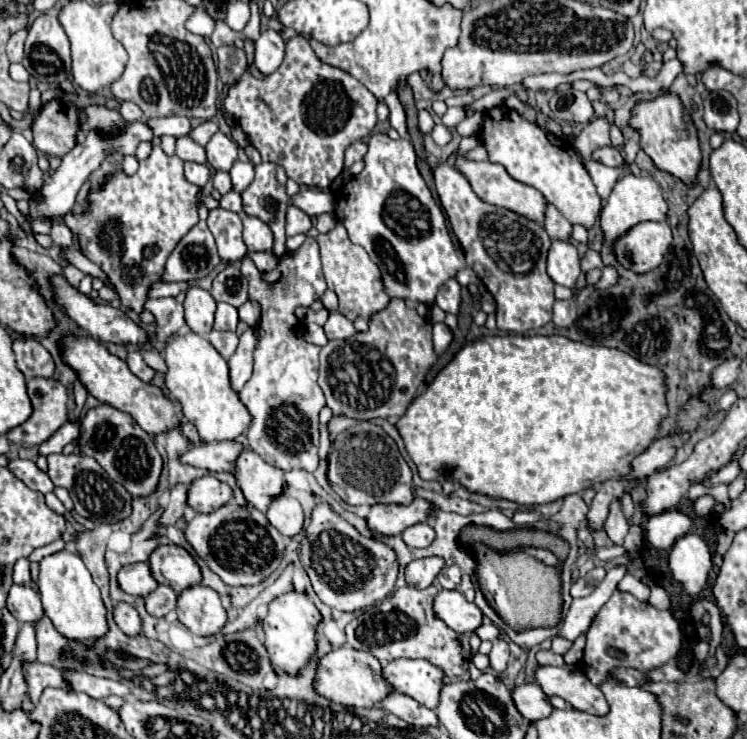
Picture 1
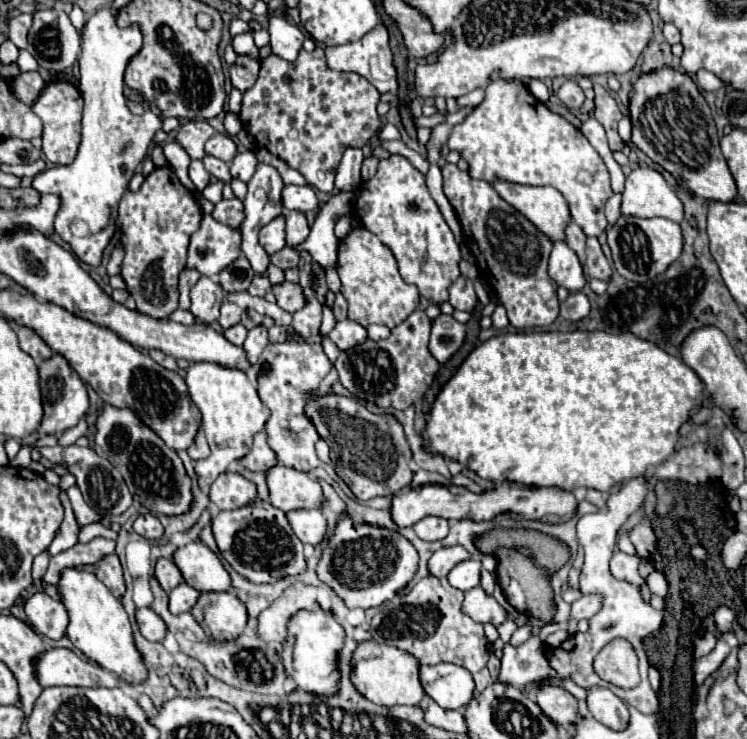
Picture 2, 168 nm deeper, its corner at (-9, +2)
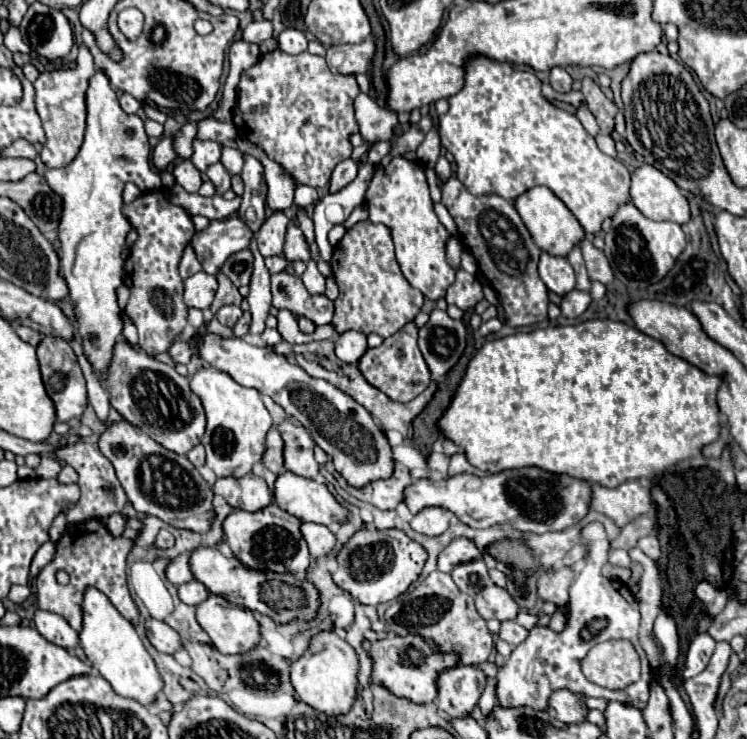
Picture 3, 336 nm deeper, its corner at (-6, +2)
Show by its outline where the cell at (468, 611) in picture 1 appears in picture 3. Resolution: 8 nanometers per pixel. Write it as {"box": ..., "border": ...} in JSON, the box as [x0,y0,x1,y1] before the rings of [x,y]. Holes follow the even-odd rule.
{"box":[475,584,517,622],"border":[[[495,584],[485,586],[475,596],[475,608],[479,616],[485,620],[497,618],[499,622],[503,622],[503,620],[515,620],[517,616],[515,600],[503,588],[497,588]]]}

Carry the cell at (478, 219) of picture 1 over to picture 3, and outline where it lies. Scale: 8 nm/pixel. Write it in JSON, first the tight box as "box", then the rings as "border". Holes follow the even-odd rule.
{"box":[441,176,549,328],"border":[[[451,176],[443,184],[441,192],[443,192],[441,202],[453,216],[457,230],[461,234],[461,242],[477,258],[479,270],[491,282],[501,300],[501,306],[505,310],[505,324],[517,328],[547,320],[549,292],[537,274],[541,248],[533,242],[529,230],[525,228],[513,204],[497,194],[473,196],[455,176]]]}

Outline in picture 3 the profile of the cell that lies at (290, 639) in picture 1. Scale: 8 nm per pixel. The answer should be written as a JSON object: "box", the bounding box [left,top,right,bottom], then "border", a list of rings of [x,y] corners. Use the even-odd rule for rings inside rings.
{"box":[291,630,357,716],"border":[[[331,630],[319,632],[317,636],[313,636],[309,650],[303,652],[303,656],[299,656],[293,664],[291,664],[291,684],[295,688],[295,692],[299,694],[299,698],[303,702],[307,702],[309,706],[329,714],[329,716],[337,716],[337,714],[345,714],[353,702],[355,702],[355,686],[357,686],[357,654],[355,650],[337,634],[333,634]]]}

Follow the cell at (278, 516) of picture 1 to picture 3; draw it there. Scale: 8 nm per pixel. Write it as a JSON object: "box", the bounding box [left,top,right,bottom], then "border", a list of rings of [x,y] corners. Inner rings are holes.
{"box":[301,522,335,556],"border":[[[301,522],[301,534],[305,538],[305,542],[309,544],[309,552],[313,556],[325,556],[333,546],[335,546],[335,536],[333,532],[323,526],[323,524],[315,524],[315,522]]]}

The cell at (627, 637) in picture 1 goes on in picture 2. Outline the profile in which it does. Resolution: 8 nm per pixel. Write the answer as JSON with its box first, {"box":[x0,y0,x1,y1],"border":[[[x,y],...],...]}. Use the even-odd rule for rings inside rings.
{"box":[544,476,664,714],"border":[[[644,476],[632,478],[632,480],[624,482],[618,492],[610,494],[604,510],[594,512],[594,514],[586,514],[586,516],[582,516],[578,520],[578,542],[584,548],[584,566],[582,566],[582,572],[580,572],[580,592],[582,594],[598,594],[598,596],[602,596],[602,608],[600,608],[600,612],[596,616],[592,616],[588,620],[588,630],[584,634],[574,634],[568,640],[564,640],[558,648],[546,648],[544,654],[546,654],[548,666],[556,672],[556,678],[560,678],[560,680],[570,678],[572,682],[576,682],[584,690],[590,690],[590,686],[608,688],[618,698],[622,698],[628,706],[634,706],[642,714],[654,714],[654,712],[658,712],[658,696],[654,694],[654,690],[650,688],[650,682],[648,682],[648,668],[650,668],[650,664],[648,664],[642,640],[660,628],[664,612],[658,612],[650,604],[646,604],[642,600],[642,596],[640,596],[638,586],[634,586],[630,582],[616,580],[610,574],[610,568],[608,568],[608,562],[610,562],[610,558],[614,554],[614,544],[616,544],[618,528],[626,522],[626,518],[632,512],[636,512],[642,506],[646,494],[648,494],[646,478]],[[614,638],[626,638],[628,642],[632,642],[632,646],[636,648],[636,652],[640,656],[642,682],[636,688],[632,688],[632,690],[624,690],[624,688],[618,688],[618,686],[614,686],[610,682],[604,682],[592,670],[594,656]]]}

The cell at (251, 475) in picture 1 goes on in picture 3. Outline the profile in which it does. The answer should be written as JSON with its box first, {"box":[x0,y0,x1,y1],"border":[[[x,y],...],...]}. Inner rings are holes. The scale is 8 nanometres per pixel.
{"box":[273,472,347,526],"border":[[[291,472],[277,476],[273,496],[279,508],[287,510],[299,520],[333,526],[345,522],[347,516],[347,510],[333,498],[325,484]]]}

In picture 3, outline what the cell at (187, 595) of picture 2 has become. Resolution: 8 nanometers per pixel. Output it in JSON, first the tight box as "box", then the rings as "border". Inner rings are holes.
{"box":[177,580,209,606],"border":[[[191,580],[187,584],[181,584],[177,588],[177,594],[179,594],[179,600],[183,604],[189,604],[189,606],[197,606],[199,602],[203,602],[209,596],[207,588],[201,582],[197,582],[197,580]]]}

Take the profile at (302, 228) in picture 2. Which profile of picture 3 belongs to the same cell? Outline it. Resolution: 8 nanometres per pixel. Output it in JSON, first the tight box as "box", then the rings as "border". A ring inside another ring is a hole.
{"box":[285,222,309,262],"border":[[[291,222],[287,226],[287,236],[285,236],[285,258],[287,260],[303,260],[307,262],[309,260],[309,246],[303,238],[303,232],[301,228]]]}

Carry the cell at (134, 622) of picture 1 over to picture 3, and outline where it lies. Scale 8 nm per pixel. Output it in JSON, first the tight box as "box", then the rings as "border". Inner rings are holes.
{"box":[145,618,181,654],"border":[[[149,618],[145,622],[145,630],[147,630],[147,638],[149,642],[159,650],[159,652],[165,652],[165,654],[173,654],[177,650],[181,650],[181,642],[179,642],[179,634],[169,626],[165,624],[163,620],[157,620],[157,618]]]}

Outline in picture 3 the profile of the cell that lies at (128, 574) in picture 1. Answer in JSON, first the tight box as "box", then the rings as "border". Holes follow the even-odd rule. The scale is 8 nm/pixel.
{"box":[165,554,193,586],"border":[[[181,554],[181,556],[173,558],[173,560],[167,564],[167,568],[165,568],[165,576],[167,576],[167,580],[169,580],[171,584],[175,584],[175,586],[181,586],[181,584],[193,580],[193,574],[191,574],[191,570],[189,570],[189,556],[187,556],[187,554]]]}

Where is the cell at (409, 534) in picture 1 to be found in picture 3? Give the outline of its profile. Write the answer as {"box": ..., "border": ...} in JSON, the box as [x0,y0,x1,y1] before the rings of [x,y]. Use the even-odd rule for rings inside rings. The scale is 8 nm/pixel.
{"box":[411,508,453,536],"border":[[[423,508],[413,520],[411,520],[411,528],[419,534],[425,534],[425,536],[441,536],[447,526],[449,526],[449,518],[453,514],[449,510],[443,510],[443,508]]]}

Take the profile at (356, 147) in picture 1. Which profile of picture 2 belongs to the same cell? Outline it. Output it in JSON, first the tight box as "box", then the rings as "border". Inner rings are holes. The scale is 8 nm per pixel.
{"box":[336,148,364,190],"border":[[[348,148],[340,160],[340,166],[336,170],[336,190],[358,190],[362,184],[360,178],[360,166],[362,166],[364,154],[360,148]]]}

